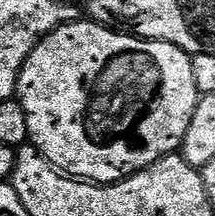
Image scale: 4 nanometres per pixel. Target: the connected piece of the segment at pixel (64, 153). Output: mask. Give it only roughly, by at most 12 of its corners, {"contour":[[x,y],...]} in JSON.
{"contour":[[66,22],[17,77],[29,142],[112,184],[180,151],[170,42]]}

